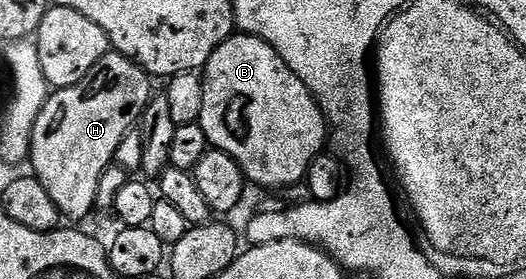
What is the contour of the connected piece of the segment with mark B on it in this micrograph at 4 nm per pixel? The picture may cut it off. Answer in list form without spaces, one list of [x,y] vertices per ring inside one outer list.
[[[234,33],[211,53],[201,75],[203,85],[203,113],[199,120],[203,133],[207,133],[210,148],[227,153],[239,165],[246,180],[257,187],[289,187],[306,178],[309,163],[327,147],[325,114],[315,97],[295,77],[295,73],[263,41],[254,35]]]

